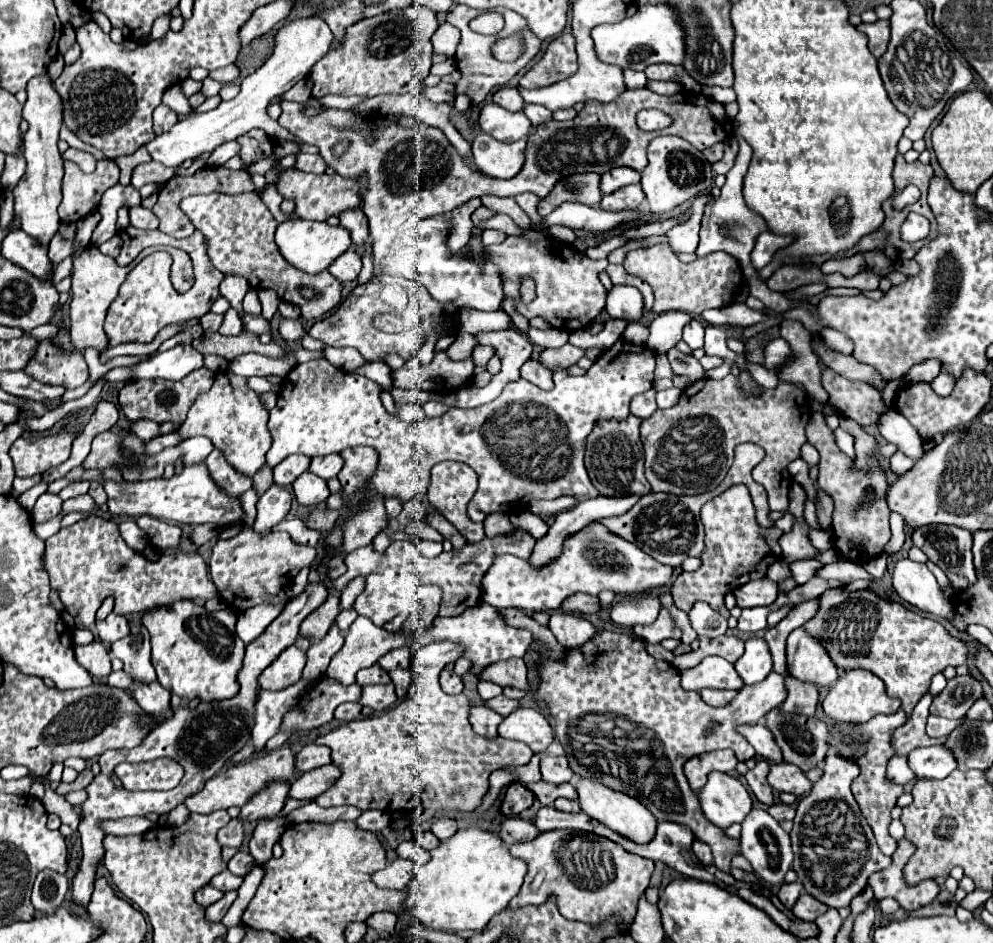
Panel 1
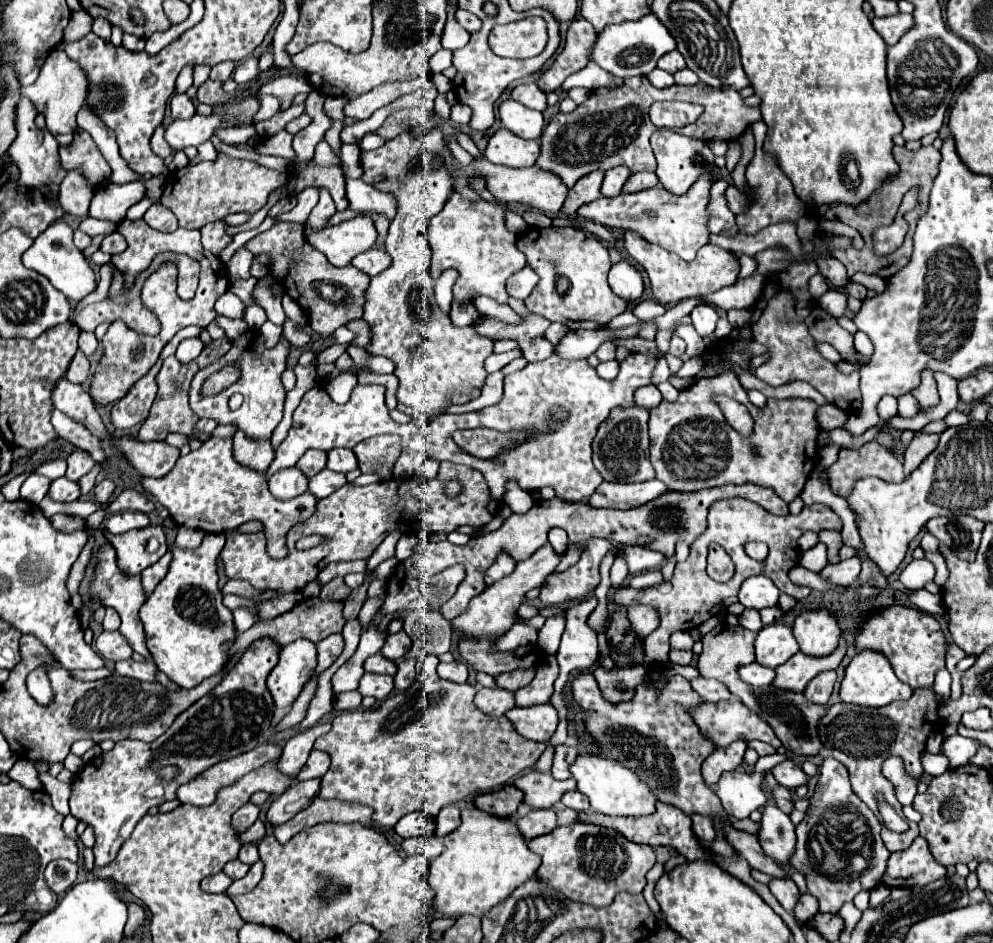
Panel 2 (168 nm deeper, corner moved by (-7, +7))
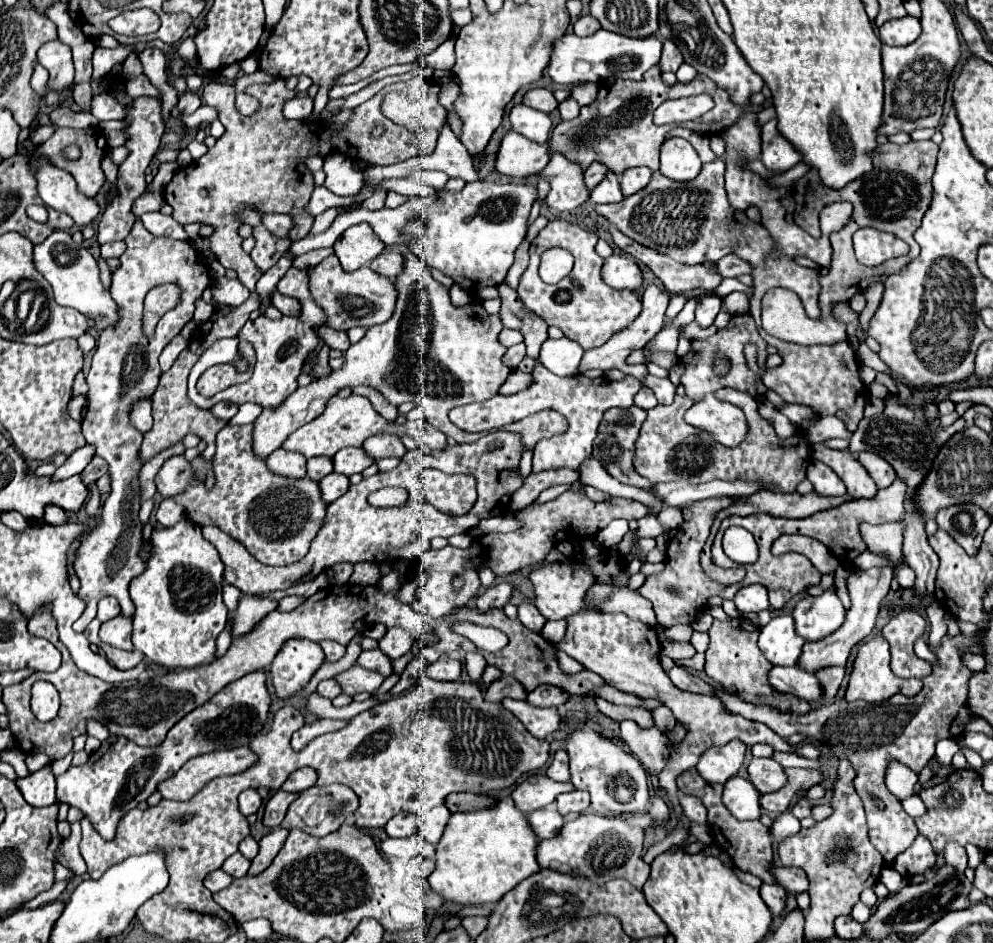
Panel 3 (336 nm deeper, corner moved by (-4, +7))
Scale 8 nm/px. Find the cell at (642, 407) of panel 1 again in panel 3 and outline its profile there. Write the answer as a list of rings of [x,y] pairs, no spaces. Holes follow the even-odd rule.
[[[642,386],[642,390],[634,396],[634,404],[638,408],[642,408],[642,410],[650,410],[650,408],[654,408],[658,404],[658,400],[656,400],[656,396],[654,396],[654,392],[650,388]]]

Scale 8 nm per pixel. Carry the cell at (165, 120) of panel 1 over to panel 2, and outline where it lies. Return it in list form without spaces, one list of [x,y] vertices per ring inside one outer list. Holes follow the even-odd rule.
[[[177,94],[171,98],[171,116],[173,118],[191,118],[195,114],[195,104],[187,94]]]

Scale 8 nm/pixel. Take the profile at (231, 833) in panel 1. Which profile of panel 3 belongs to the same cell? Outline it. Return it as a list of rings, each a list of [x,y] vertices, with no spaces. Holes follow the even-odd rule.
[[[244,790],[238,798],[238,804],[240,804],[240,812],[242,816],[250,816],[250,814],[256,814],[260,804],[262,804],[262,798],[258,796],[256,790]]]

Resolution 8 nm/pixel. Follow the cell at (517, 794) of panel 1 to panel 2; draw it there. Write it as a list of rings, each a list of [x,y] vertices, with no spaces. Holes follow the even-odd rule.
[[[505,786],[503,790],[473,798],[473,804],[479,810],[485,810],[495,816],[513,816],[521,802],[523,802],[523,794],[515,786]]]

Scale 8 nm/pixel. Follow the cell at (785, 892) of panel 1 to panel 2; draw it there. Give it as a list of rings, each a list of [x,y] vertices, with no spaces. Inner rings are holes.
[[[773,878],[769,882],[769,890],[787,912],[793,912],[795,904],[799,900],[799,888],[795,886],[795,882],[791,878]]]

